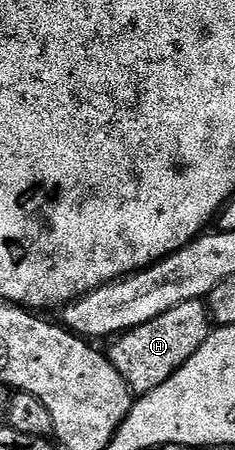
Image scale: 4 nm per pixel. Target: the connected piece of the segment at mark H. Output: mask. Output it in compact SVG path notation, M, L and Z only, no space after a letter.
M189 300L160 314L160 318L152 318L152 322L144 322L144 326L121 333L111 343L115 344L108 348L108 355L116 370L120 370L124 382L128 382L131 393L145 394L168 382L168 378L172 378L172 374L176 374L176 370L204 346L211 331L209 307L202 300Z

